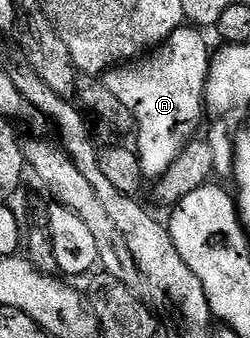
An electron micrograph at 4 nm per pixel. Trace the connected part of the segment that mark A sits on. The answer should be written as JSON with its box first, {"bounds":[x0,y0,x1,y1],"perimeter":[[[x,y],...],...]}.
{"bounds":[101,25,212,181],"perimeter":[[[183,25],[174,30],[167,39],[161,43],[161,45],[153,48],[145,57],[139,57],[133,61],[127,61],[117,67],[110,68],[109,71],[105,72],[101,76],[102,83],[108,85],[108,90],[111,93],[116,93],[117,100],[120,101],[120,105],[124,105],[124,109],[128,109],[130,114],[134,117],[134,125],[136,128],[136,136],[138,135],[138,143],[136,142],[136,150],[138,153],[138,160],[140,161],[140,169],[142,170],[143,176],[147,180],[156,181],[164,173],[168,173],[168,169],[176,161],[176,157],[180,157],[180,153],[186,144],[191,139],[195,138],[196,132],[194,131],[198,127],[198,122],[201,121],[202,115],[204,116],[204,100],[206,98],[206,78],[210,72],[210,60],[212,58],[211,48],[206,48],[206,39],[201,30],[195,29],[190,25]]]}

